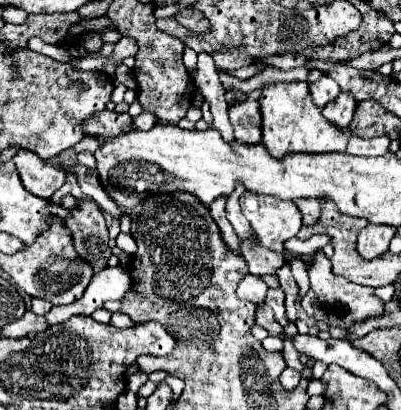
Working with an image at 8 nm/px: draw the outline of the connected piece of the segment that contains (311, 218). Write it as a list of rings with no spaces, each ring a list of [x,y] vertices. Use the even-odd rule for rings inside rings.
[[[302,200],[302,202],[296,202],[298,204],[298,208],[300,208],[300,212],[302,212],[302,224],[304,226],[314,226],[316,222],[318,222],[318,218],[320,218],[320,212],[322,212],[322,208],[320,208],[320,204],[318,202],[306,202],[306,200]]]

